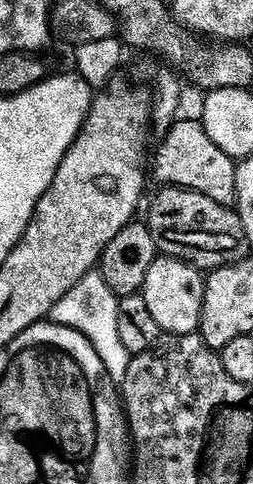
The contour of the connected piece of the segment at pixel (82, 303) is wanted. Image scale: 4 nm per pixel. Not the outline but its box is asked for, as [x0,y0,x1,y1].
[50,272,132,383]

